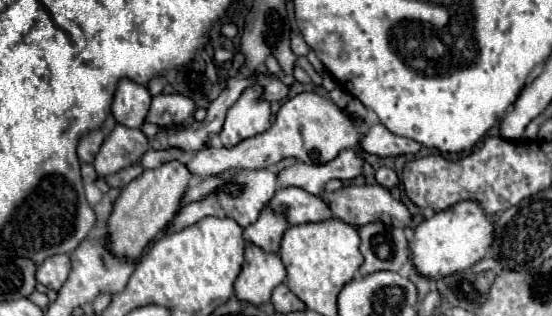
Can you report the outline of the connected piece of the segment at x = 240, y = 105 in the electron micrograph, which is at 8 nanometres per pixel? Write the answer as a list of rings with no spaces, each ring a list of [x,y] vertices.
[[[253,85],[253,89],[245,89],[233,109],[229,109],[223,131],[219,135],[225,147],[237,145],[239,141],[259,135],[271,125],[271,103],[261,97],[263,85]]]

